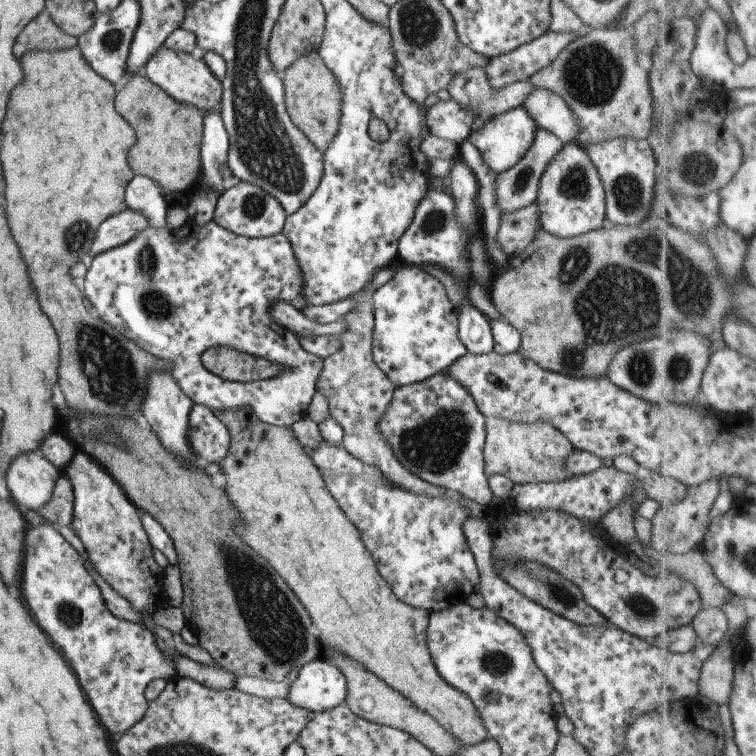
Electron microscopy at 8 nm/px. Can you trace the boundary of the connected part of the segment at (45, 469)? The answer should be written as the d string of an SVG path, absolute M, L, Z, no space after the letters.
M38 450L16 456L6 472L6 482L14 498L13 502L37 512L51 499L60 474L60 469L50 464Z

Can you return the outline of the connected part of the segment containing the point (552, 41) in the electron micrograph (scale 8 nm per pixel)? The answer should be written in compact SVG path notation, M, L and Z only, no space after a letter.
M582 28L572 32L546 31L541 37L514 50L492 57L485 64L487 79L493 89L503 89L511 84L529 80L541 68L547 67L571 42L581 36Z

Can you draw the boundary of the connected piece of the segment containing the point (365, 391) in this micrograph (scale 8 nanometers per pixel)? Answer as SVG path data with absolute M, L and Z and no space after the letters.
M368 300L358 304L358 309L350 312L341 321L348 322L349 330L340 335L341 348L323 359L322 372L315 380L315 389L328 400L329 416L343 428L344 436L341 444L352 453L352 456L360 456L364 464L378 467L392 486L416 495L452 498L462 503L465 500L462 495L430 484L406 470L377 429L377 422L390 404L396 386L373 359L375 316L372 302Z

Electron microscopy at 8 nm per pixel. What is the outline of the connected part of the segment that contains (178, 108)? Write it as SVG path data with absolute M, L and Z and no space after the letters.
M130 73L128 82L115 93L115 104L120 116L124 116L138 134L138 140L128 152L128 164L136 174L152 176L165 194L182 192L199 182L204 111L178 102L147 76L137 73Z

